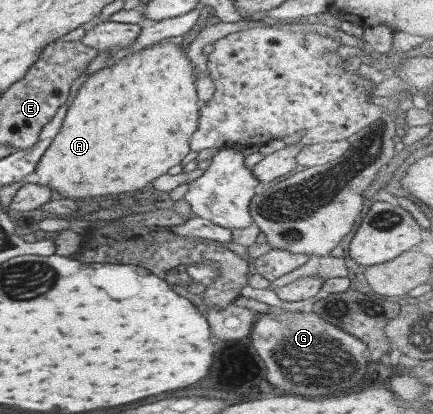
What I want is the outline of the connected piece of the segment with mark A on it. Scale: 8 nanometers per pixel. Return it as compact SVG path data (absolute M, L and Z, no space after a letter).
M154 44L145 49L140 49L134 52L125 52L117 55L114 63L108 67L104 67L93 75L90 75L82 85L76 90L76 96L72 100L72 104L65 112L65 117L61 122L59 131L55 134L52 142L46 147L42 153L40 160L34 167L34 174L36 174L36 184L40 186L47 186L48 188L58 192L62 199L69 199L74 201L76 198L92 198L92 196L104 196L104 194L122 194L122 192L130 192L131 190L138 190L146 186L148 182L152 182L158 176L166 173L168 168L179 164L180 160L188 154L189 138L196 130L197 120L200 108L198 107L198 98L194 89L193 67L194 64L186 56L186 50L181 50L180 47L184 44Z

